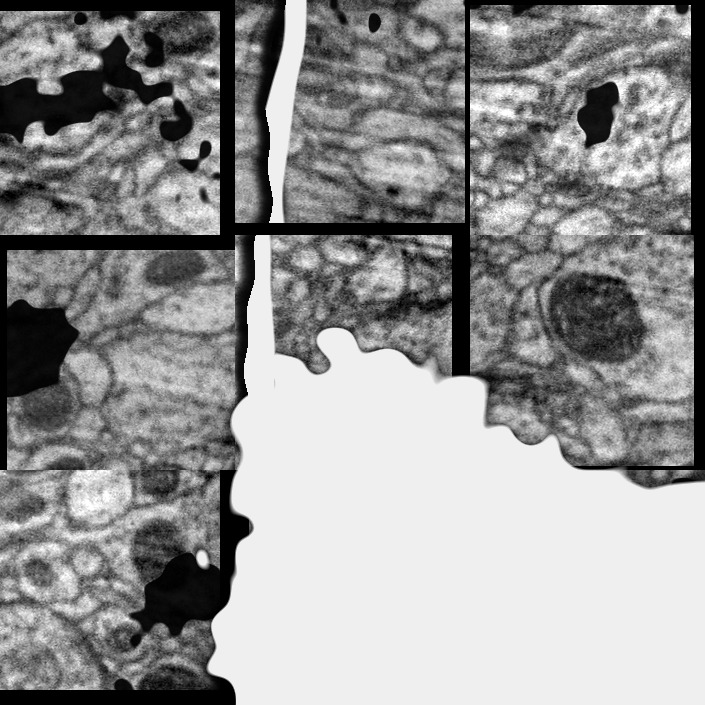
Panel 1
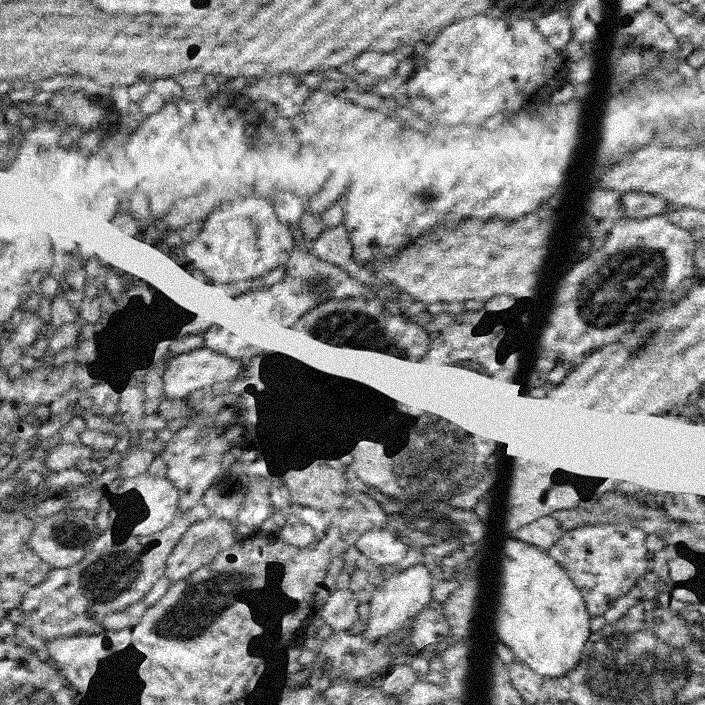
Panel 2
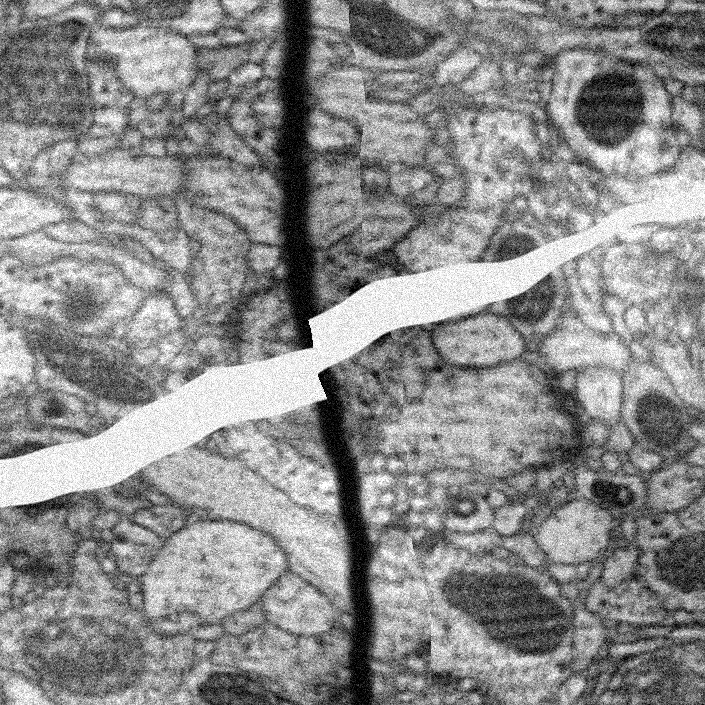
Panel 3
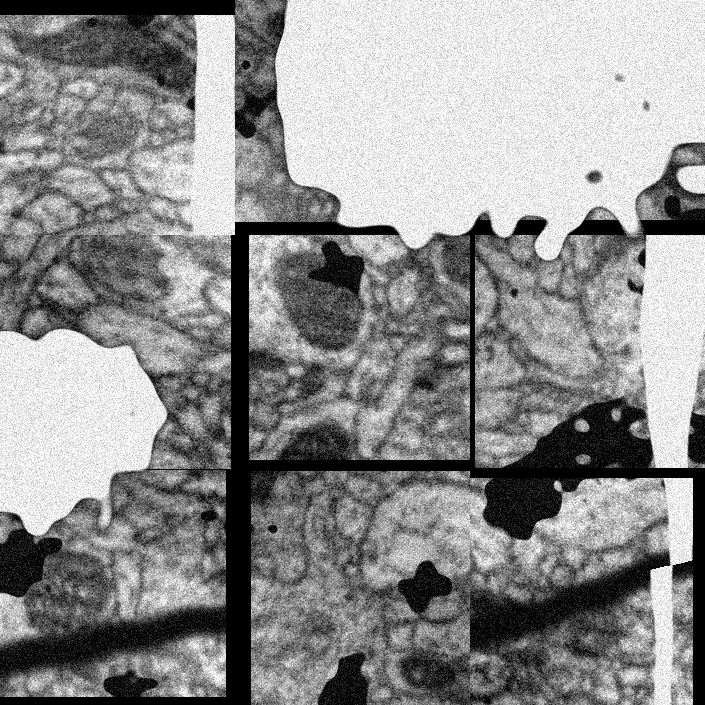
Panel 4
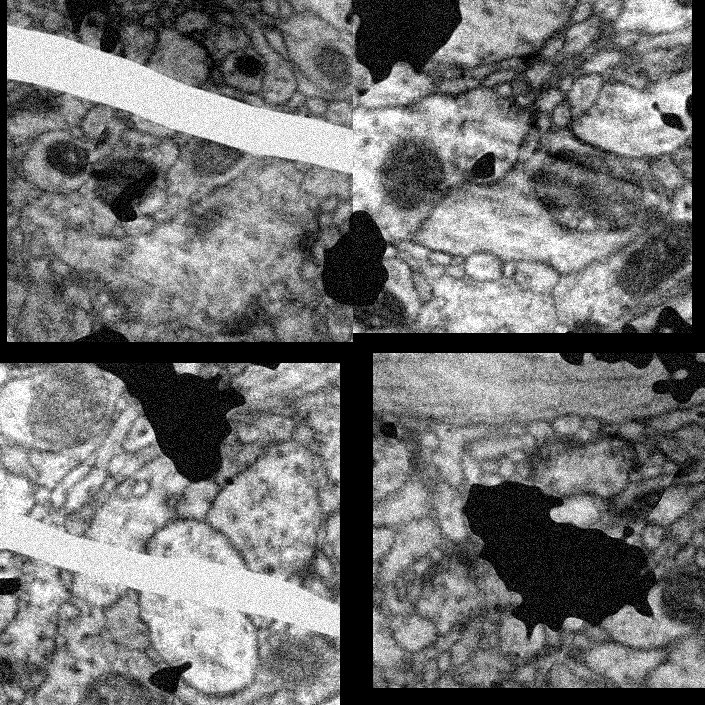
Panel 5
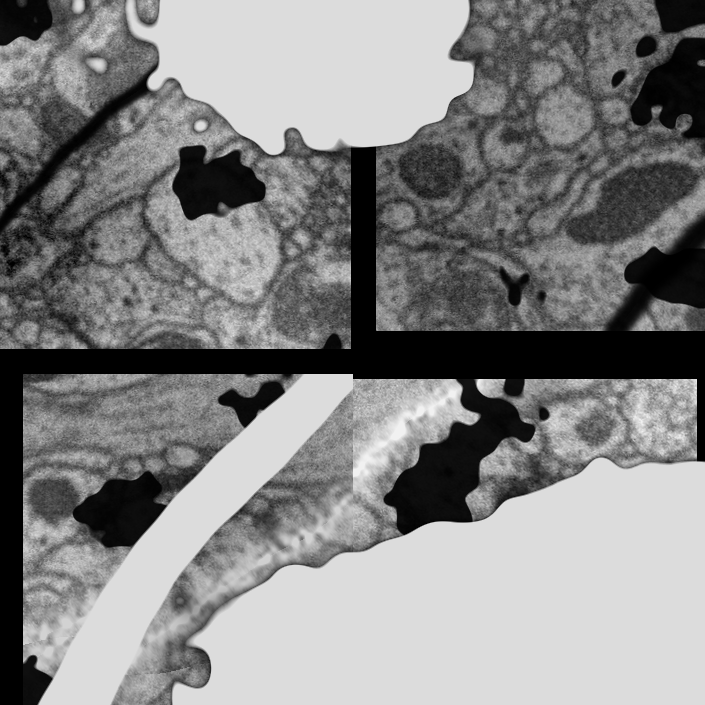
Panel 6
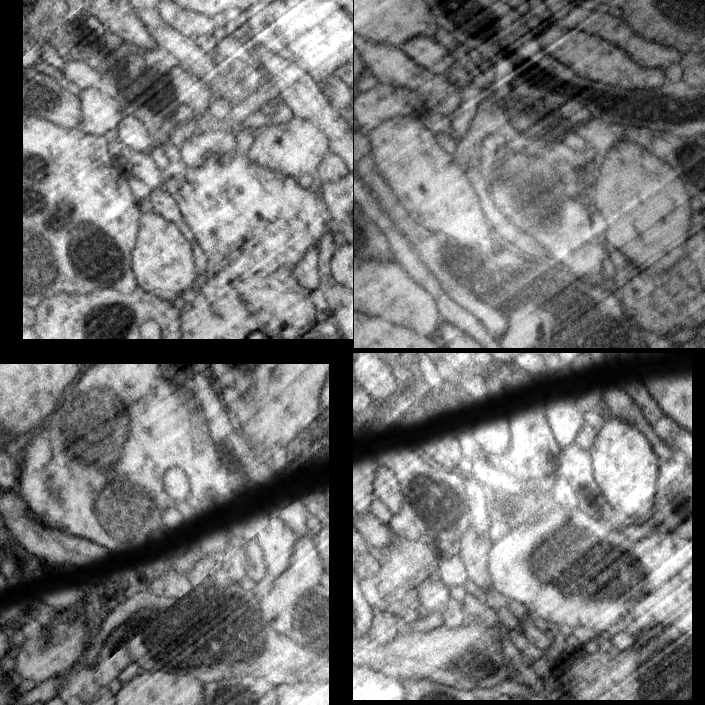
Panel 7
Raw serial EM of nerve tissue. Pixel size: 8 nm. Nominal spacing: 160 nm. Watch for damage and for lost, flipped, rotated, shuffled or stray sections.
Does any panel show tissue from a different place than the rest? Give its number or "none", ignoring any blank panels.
7

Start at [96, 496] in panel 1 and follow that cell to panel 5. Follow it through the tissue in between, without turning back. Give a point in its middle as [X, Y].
[181, 64]

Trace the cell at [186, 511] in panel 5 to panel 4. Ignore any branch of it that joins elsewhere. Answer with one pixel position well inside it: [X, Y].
[370, 492]

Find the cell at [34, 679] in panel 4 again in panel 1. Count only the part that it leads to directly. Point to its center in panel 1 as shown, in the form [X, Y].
[604, 428]

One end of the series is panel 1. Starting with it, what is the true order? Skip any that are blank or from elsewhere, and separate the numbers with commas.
1, 4, 3, 6, 2, 5

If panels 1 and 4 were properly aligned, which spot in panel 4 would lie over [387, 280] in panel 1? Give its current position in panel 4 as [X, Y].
[513, 563]

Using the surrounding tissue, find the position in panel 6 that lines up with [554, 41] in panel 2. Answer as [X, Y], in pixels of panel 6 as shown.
[554, 449]

